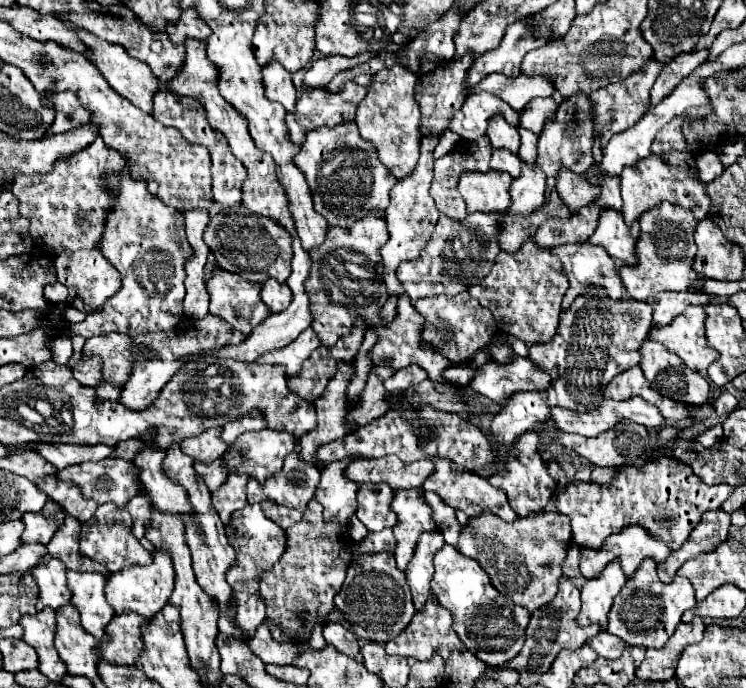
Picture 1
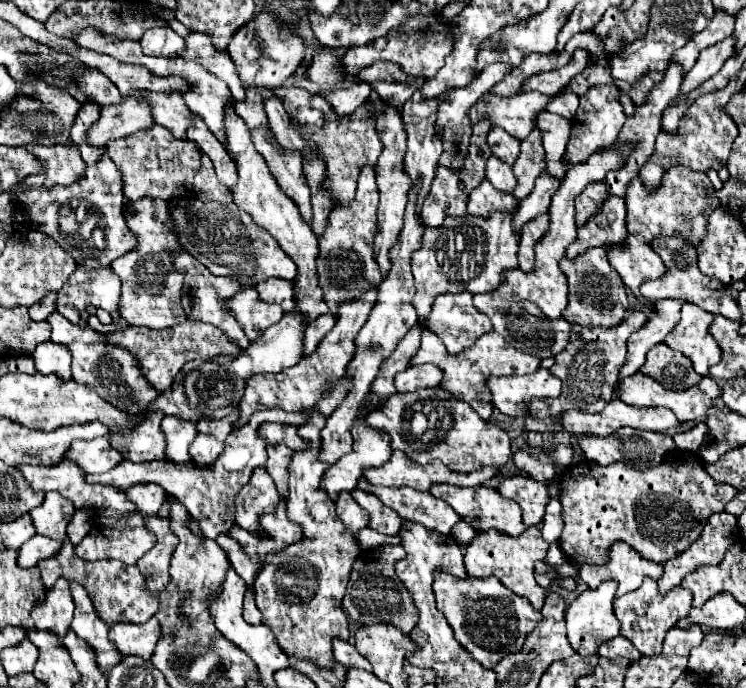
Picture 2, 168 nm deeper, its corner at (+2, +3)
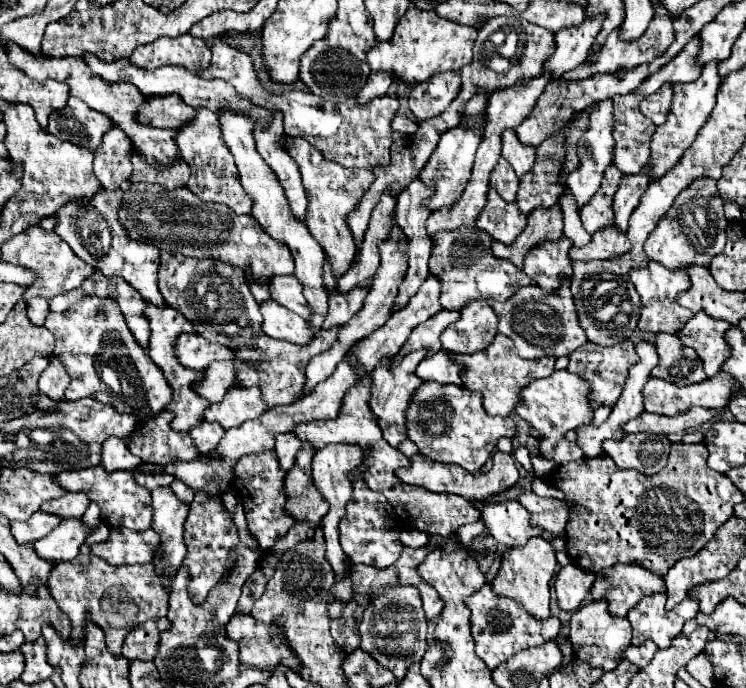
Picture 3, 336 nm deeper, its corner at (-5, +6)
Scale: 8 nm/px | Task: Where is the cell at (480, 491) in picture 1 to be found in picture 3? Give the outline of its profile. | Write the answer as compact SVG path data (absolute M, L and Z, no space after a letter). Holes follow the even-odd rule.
M469 500L475 510L479 510L493 540L505 546L523 546L531 536L539 536L543 530L533 528L529 522L529 512L517 502L487 502Z

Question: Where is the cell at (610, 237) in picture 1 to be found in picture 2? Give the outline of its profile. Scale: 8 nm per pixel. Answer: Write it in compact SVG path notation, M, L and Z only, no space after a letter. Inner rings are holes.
M628 235L624 243L606 247L606 251L608 251L608 259L612 267L622 277L624 285L630 287L632 293L636 295L638 305L654 309L654 303L644 299L638 287L644 281L660 279L666 273L662 259L652 251L648 243L644 243L644 239L640 239L640 235Z

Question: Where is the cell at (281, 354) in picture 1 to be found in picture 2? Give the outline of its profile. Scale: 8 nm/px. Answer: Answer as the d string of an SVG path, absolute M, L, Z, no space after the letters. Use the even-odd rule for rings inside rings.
M326 313L326 315L320 315L316 321L312 321L308 325L306 337L304 337L304 355L310 355L318 347L320 339L334 327L334 323L336 323L336 315Z

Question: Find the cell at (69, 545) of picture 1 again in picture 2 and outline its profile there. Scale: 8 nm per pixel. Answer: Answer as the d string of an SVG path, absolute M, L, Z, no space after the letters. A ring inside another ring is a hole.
M64 539L64 547L56 557L50 557L46 561L38 563L38 569L42 573L42 583L46 589L50 589L56 579L64 577L66 581L76 581L84 585L88 591L98 615L104 619L108 627L114 623L146 623L154 613L158 611L158 595L146 591L146 581L136 565L126 565L126 563L116 563L116 561L100 561L100 563L88 563L80 559L74 553L74 547L68 539Z

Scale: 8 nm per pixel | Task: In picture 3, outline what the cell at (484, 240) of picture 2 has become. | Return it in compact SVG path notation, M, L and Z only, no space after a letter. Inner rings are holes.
M459 226L455 230L441 230L433 240L433 252L429 260L429 272L439 280L441 284L441 296L439 302L445 310L459 310L467 300L475 298L495 298L499 302L507 300L511 294L517 292L517 288L531 284L531 278L517 268L511 260L497 258L491 252L493 236L481 230L479 226Z

